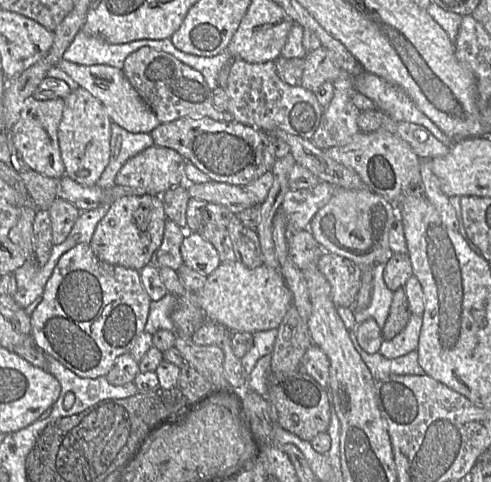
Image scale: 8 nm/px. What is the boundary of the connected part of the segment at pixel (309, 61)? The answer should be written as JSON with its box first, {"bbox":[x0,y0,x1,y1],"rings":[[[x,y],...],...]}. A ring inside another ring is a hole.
{"bbox":[300,46,342,93],"rings":[[[321,46],[308,53],[304,62],[300,86],[314,93],[323,83],[336,80],[342,72],[342,69],[333,62],[328,51]]]}

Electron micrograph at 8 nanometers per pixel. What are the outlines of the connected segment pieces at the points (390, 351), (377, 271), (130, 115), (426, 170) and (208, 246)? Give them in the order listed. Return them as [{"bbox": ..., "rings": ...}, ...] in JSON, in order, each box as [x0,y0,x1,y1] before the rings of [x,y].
[{"bbox":[379,314,422,359],"rings":[[[412,314],[406,327],[398,335],[381,343],[379,353],[388,359],[394,359],[417,350],[422,322],[422,316]]]},{"bbox":[354,263,393,329],"rings":[[[386,263],[374,266],[371,301],[366,308],[354,310],[357,326],[368,319],[374,319],[380,329],[384,327],[393,298],[393,291],[386,286],[383,279],[385,266]]]},{"bbox":[58,60,161,133],"rings":[[[60,60],[58,67],[66,72],[81,88],[97,98],[112,122],[131,133],[151,133],[161,123],[153,110],[144,102],[121,69],[108,65],[79,65]]]},{"bbox":[420,160,459,232],"rings":[[[421,160],[420,173],[427,199],[439,212],[444,223],[458,232],[459,222],[455,209],[451,205],[449,197],[441,190],[439,181],[432,171],[431,160]]]},{"bbox":[180,232,221,276],"rings":[[[186,232],[180,254],[183,264],[204,276],[209,276],[221,264],[216,248],[199,232]]]}]

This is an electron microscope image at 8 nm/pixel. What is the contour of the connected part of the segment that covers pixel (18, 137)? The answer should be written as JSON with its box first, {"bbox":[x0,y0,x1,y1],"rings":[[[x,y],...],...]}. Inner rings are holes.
{"bbox":[12,97,65,179],"rings":[[[30,97],[24,103],[19,120],[12,129],[12,140],[18,155],[30,170],[49,178],[61,179],[65,175],[58,139],[64,101],[61,98],[39,101]]]}

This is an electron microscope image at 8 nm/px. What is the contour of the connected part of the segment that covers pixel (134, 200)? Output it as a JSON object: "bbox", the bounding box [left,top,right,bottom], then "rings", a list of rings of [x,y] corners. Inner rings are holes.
{"bbox":[90,194,167,271],"rings":[[[148,194],[125,196],[115,201],[98,223],[90,246],[103,262],[141,271],[150,265],[154,253],[160,247],[167,217],[162,198]]]}

